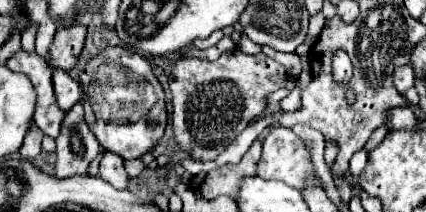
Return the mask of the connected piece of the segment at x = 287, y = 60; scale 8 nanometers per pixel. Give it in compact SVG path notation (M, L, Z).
M262 47L262 53L272 57L274 61L278 61L280 65L284 65L290 75L296 77L296 75L302 73L302 61L300 61L300 57L296 53L280 53L280 51L272 49L272 47Z

